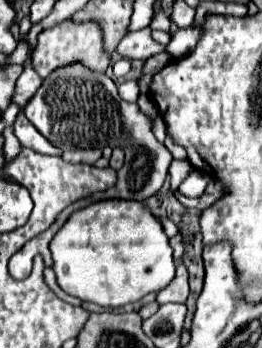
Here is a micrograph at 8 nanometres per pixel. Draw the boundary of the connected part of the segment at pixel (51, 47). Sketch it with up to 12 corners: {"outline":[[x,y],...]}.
{"outline":[[72,19],[40,31],[32,67],[42,79],[80,63],[106,73],[96,21]]}

